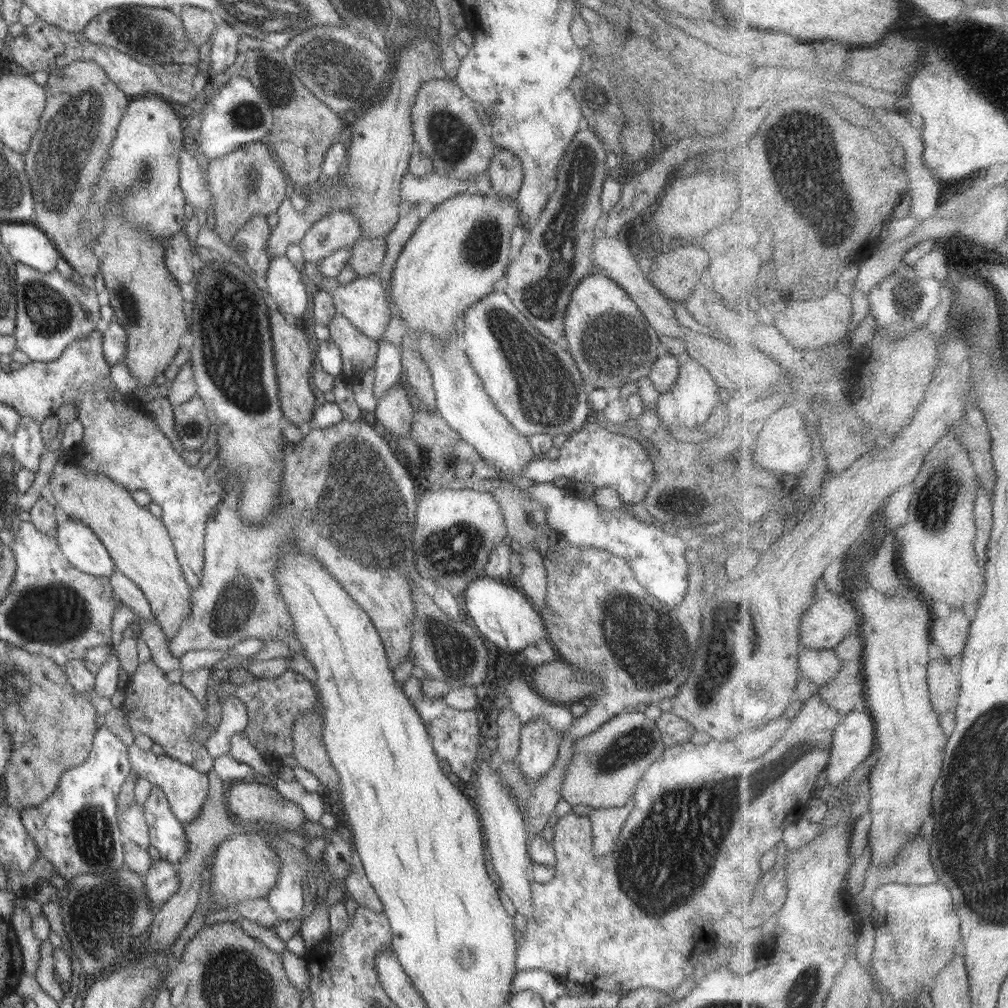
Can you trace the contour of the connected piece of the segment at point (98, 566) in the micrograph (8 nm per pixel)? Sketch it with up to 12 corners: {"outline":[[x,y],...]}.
{"outline":[[69,518],[53,533],[77,570],[108,578],[117,570],[84,522]]}

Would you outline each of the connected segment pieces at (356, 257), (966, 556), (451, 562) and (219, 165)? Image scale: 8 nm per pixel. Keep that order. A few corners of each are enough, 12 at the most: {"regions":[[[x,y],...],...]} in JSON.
{"regions":[[[360,237],[344,267],[375,274],[386,256],[385,237]],[[952,432],[905,526],[905,575],[933,606],[980,608],[980,480]],[[486,491],[417,500],[412,548],[422,578],[454,597],[505,542]],[[267,141],[208,158],[225,244],[293,188]]]}

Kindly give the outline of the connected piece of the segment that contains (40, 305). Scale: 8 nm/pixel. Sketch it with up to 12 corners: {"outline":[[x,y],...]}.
{"outline":[[17,261],[18,350],[52,362],[101,318],[98,294]]}

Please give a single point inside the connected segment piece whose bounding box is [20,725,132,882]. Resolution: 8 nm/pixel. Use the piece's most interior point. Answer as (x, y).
(76, 828)

